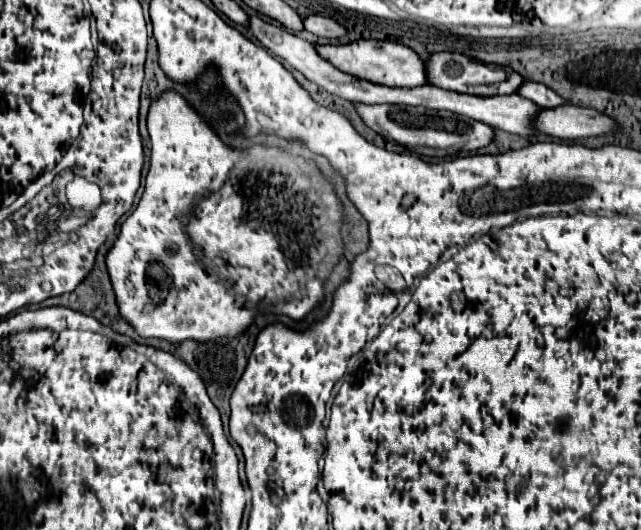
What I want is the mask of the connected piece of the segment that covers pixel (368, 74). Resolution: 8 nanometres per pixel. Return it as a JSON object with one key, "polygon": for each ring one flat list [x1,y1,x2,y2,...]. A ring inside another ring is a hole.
{"polygon":[[358,40,350,44,340,46,316,46,318,54,332,62,342,72,348,72,356,78,388,86,388,88,416,88,428,82,426,64,424,60,408,46,402,46,398,42,380,42,380,40]]}

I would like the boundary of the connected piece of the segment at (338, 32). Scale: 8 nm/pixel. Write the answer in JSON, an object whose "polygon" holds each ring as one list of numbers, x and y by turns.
{"polygon":[[308,16,304,18,306,22,306,30,316,34,316,36,322,36,322,38,332,38,332,40,338,40,342,36,348,34,348,30,338,24,334,18,326,18,326,16]]}

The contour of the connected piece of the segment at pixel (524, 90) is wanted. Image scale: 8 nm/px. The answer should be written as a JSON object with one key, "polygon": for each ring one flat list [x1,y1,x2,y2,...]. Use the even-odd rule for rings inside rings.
{"polygon":[[524,82,522,88,518,90,520,96,536,102,538,106,542,108,558,108,558,106,564,106,564,104,570,104,566,98,558,96,554,90,550,90,548,86,544,84,538,84,538,82]]}

